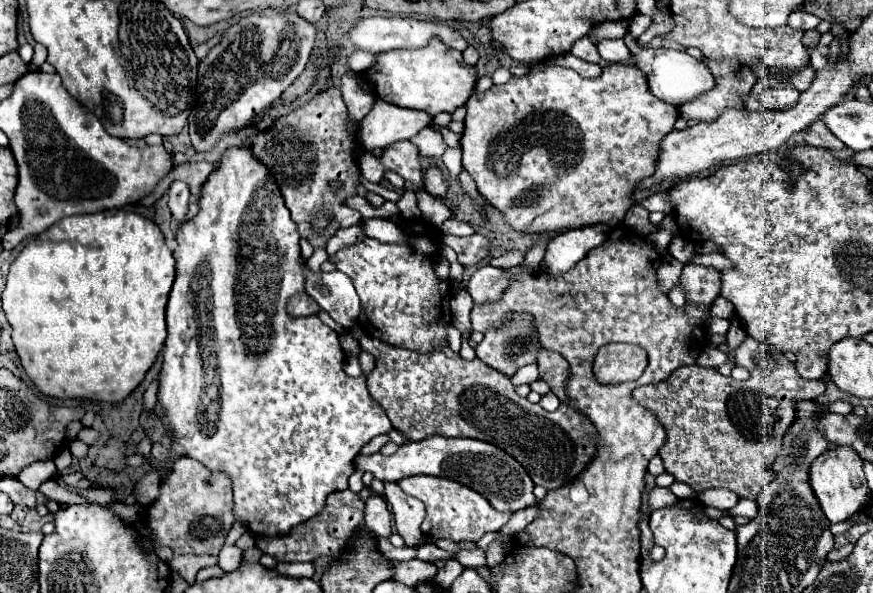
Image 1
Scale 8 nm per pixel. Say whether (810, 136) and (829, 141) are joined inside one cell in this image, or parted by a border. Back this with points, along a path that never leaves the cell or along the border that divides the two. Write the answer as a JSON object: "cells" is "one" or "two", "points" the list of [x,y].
{"cells":"one","points":[[818,141]]}

